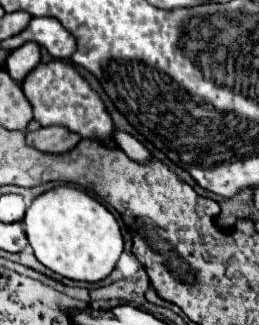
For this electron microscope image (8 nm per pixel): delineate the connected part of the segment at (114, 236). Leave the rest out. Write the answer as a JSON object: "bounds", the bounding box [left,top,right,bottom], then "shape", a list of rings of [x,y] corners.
{"bounds":[24,185,124,283],"shape":[[[68,185],[54,187],[34,199],[24,217],[24,231],[36,259],[50,271],[72,281],[98,283],[106,279],[124,251],[116,217],[100,201]]]}

